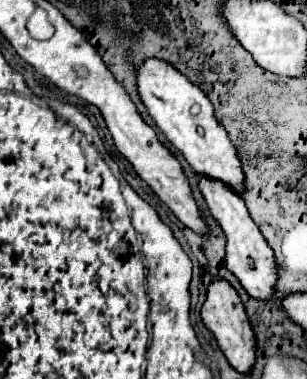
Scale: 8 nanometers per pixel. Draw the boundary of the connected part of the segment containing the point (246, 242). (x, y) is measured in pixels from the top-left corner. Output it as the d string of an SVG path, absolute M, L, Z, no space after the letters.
M201 176L199 188L205 196L205 202L207 202L213 218L219 222L219 226L225 232L225 238L227 238L227 262L225 262L225 266L227 266L227 270L231 270L237 276L239 284L243 286L243 290L251 298L269 302L275 294L277 264L275 264L273 250L265 242L257 224L251 220L251 216L245 208L245 202L237 194L233 194L225 184L219 184L217 180L209 180L209 178Z

